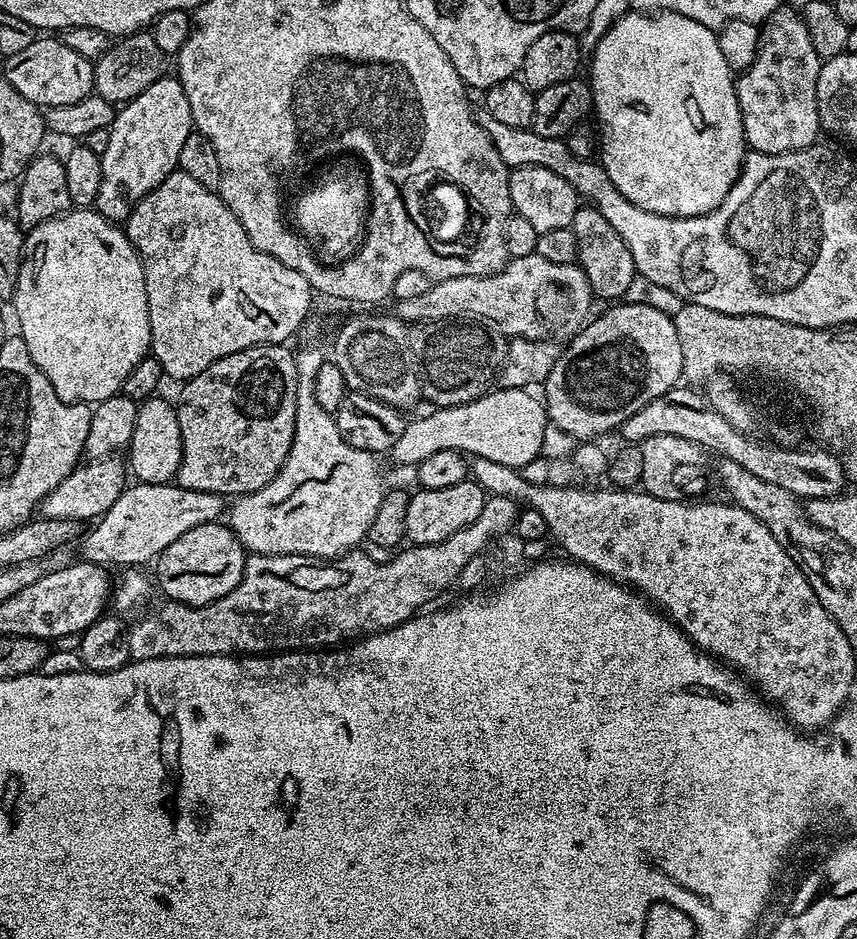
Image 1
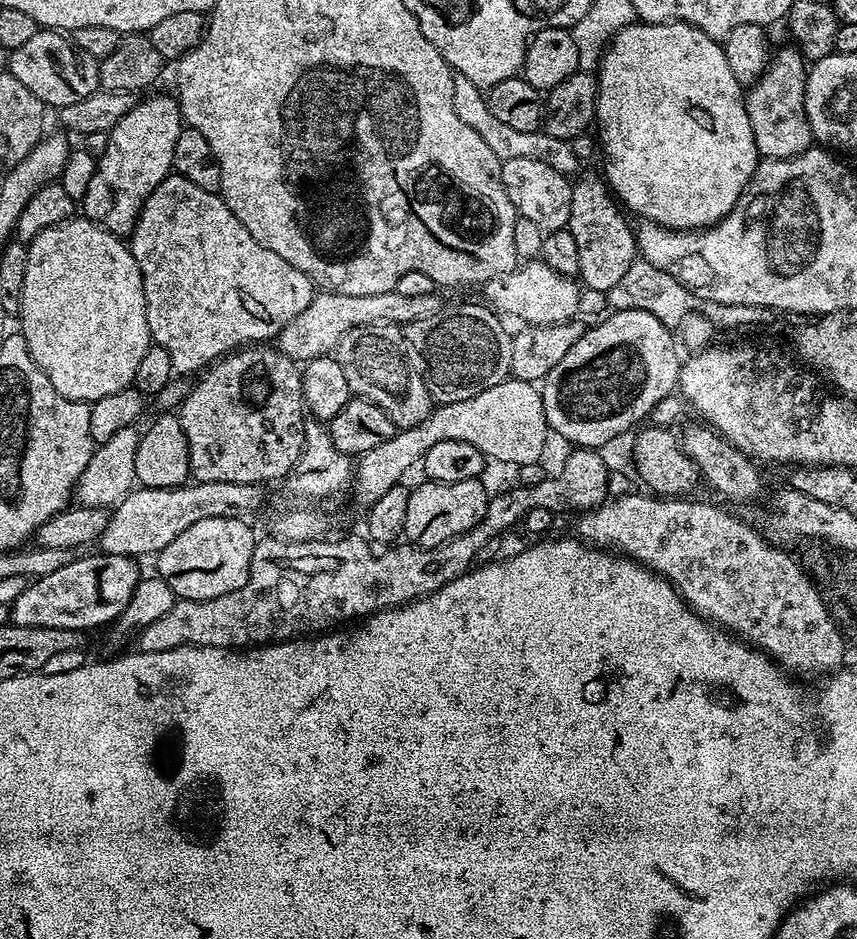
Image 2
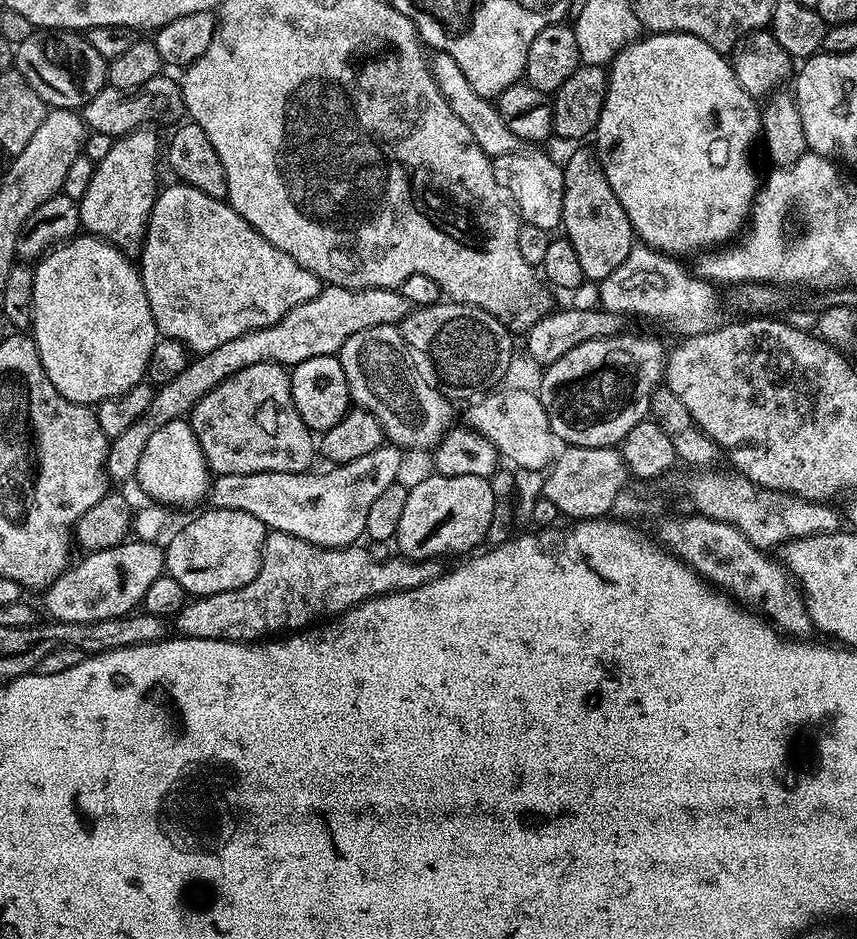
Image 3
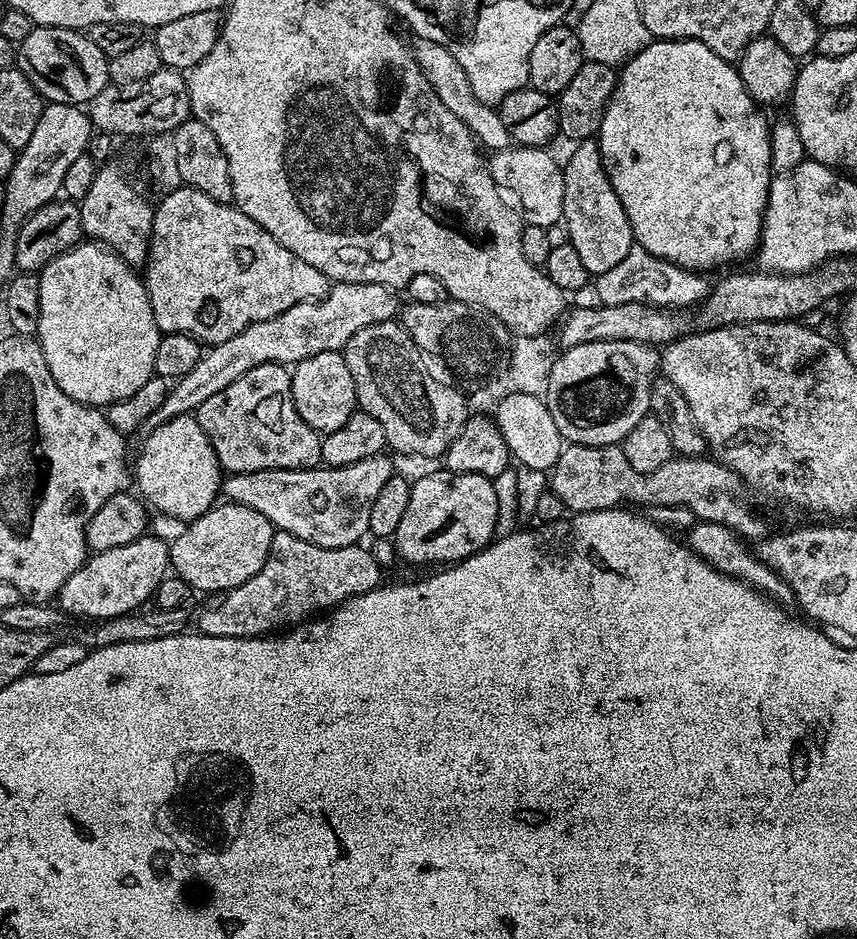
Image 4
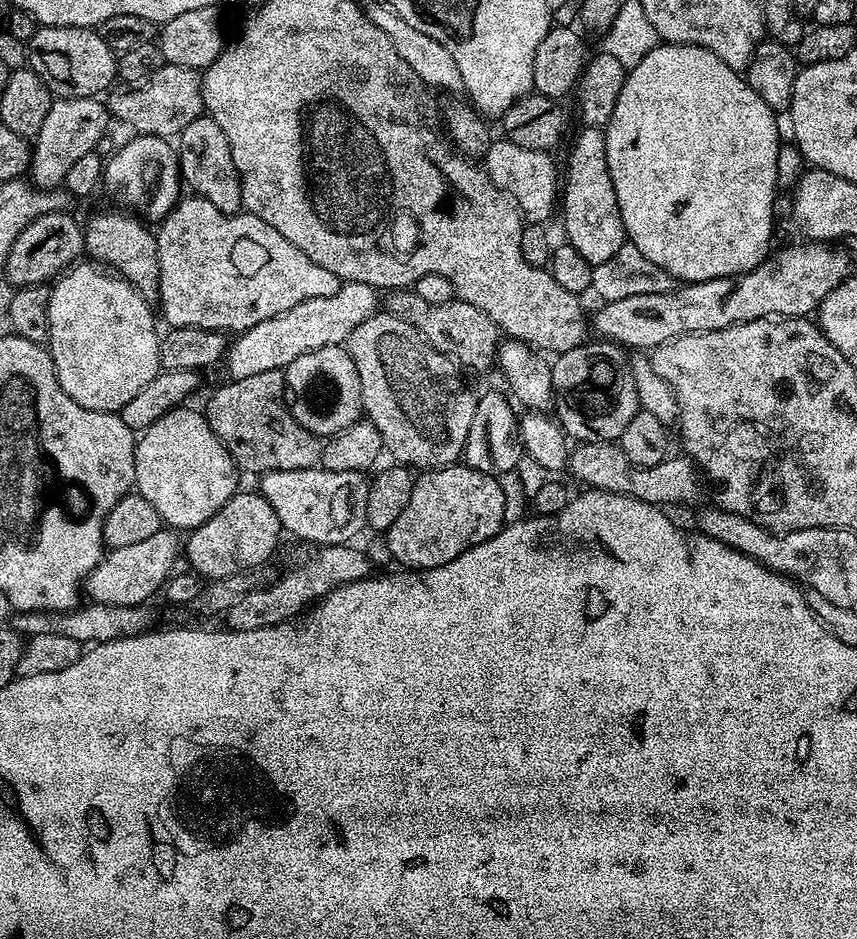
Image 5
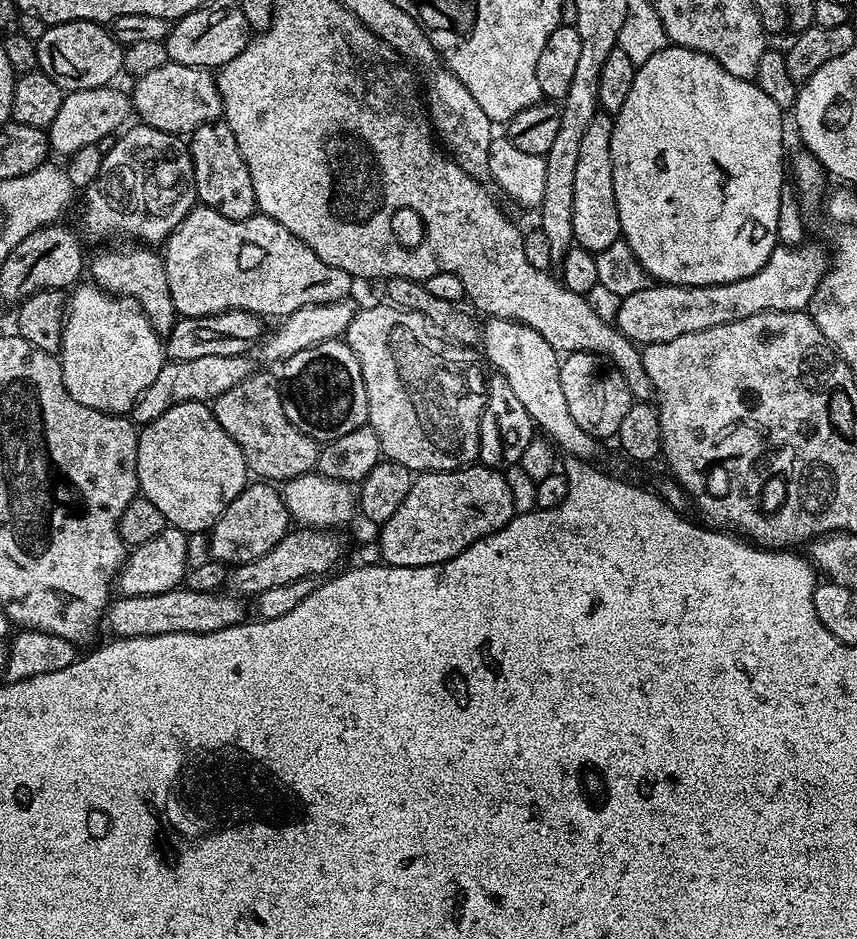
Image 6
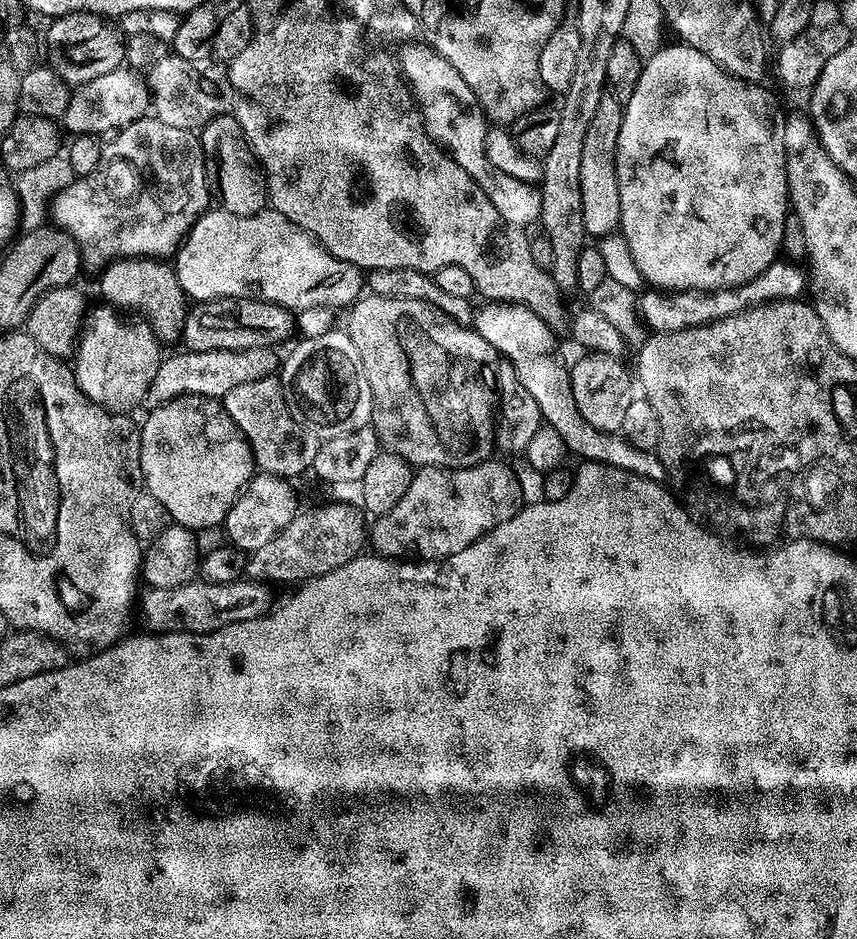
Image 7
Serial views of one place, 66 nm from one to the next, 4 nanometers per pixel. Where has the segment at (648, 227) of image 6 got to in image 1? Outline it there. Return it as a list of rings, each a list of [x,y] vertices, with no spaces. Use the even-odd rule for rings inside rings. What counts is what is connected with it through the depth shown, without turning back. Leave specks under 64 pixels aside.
[[[629,10],[618,17],[609,29],[602,34],[600,41],[590,55],[592,65],[588,68],[586,83],[592,89],[592,112],[594,120],[600,123],[598,128],[598,160],[603,164],[610,182],[618,186],[618,190],[634,206],[642,210],[650,210],[663,216],[701,216],[714,210],[730,194],[734,182],[740,177],[740,168],[746,155],[746,141],[742,126],[742,110],[738,106],[736,81],[732,67],[722,58],[722,50],[718,50],[717,33],[713,29],[702,26],[702,22],[694,22],[694,18],[686,18],[677,12],[658,12],[645,14],[639,10]]]

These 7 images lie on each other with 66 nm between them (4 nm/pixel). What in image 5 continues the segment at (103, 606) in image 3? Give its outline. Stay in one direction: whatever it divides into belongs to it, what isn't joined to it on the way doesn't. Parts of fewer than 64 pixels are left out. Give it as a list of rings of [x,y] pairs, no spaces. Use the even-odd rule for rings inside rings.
[[[161,530],[158,534],[154,534],[151,538],[145,538],[142,542],[137,542],[131,546],[122,546],[121,548],[113,548],[100,561],[98,566],[94,566],[94,570],[89,572],[86,581],[86,596],[91,603],[105,604],[106,606],[134,606],[135,604],[148,604],[151,596],[158,593],[165,587],[169,577],[173,575],[176,567],[176,559],[182,556],[182,540],[180,540],[175,531]]]

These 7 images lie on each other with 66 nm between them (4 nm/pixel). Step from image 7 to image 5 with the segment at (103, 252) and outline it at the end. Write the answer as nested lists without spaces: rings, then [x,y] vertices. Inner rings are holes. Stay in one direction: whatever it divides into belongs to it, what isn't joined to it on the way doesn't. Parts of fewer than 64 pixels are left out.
[[[136,134],[124,145],[117,147],[107,157],[102,177],[103,187],[108,187],[112,196],[121,200],[133,213],[139,214],[145,221],[159,222],[172,213],[181,199],[182,177],[180,161],[175,147],[172,148],[163,136]]]

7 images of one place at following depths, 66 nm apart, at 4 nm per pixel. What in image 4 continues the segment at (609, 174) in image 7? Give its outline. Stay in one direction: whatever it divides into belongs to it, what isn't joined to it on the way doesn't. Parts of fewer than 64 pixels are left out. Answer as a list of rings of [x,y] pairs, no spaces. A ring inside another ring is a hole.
[[[595,139],[581,140],[563,161],[564,169],[564,214],[562,228],[568,231],[567,243],[578,250],[589,277],[595,278],[611,270],[630,254],[634,245],[630,218],[610,186],[610,178],[604,169],[599,143]]]

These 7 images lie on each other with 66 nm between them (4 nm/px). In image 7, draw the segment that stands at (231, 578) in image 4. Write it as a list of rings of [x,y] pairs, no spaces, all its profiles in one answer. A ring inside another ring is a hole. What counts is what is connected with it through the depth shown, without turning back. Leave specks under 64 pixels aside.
[[[269,472],[253,475],[234,506],[230,506],[222,525],[223,531],[228,531],[227,543],[231,547],[240,549],[244,554],[254,553],[289,525],[290,520],[297,514],[298,504],[296,492],[288,484],[291,483],[285,477]]]

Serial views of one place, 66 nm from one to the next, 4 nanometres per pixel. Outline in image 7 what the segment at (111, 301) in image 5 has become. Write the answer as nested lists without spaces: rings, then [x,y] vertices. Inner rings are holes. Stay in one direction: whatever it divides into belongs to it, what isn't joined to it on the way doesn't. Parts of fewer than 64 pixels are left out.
[[[103,307],[93,316],[91,313],[86,327],[80,333],[74,353],[76,385],[82,394],[86,394],[86,398],[106,411],[128,414],[133,411],[131,408],[144,404],[144,395],[150,390],[150,382],[154,382],[154,374],[158,374],[162,348],[146,324],[123,324],[111,307]]]

